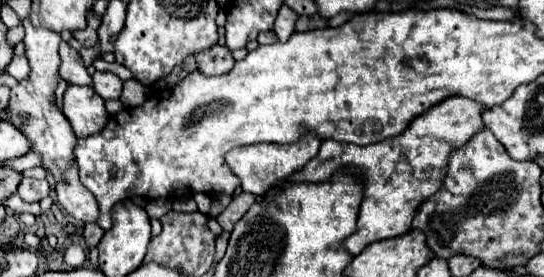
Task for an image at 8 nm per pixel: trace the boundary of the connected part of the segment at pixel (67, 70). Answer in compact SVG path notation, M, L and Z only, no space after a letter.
M62 41L59 47L59 55L61 59L59 74L68 84L79 86L91 86L93 84L85 66L79 62L78 51L71 48L67 42Z

